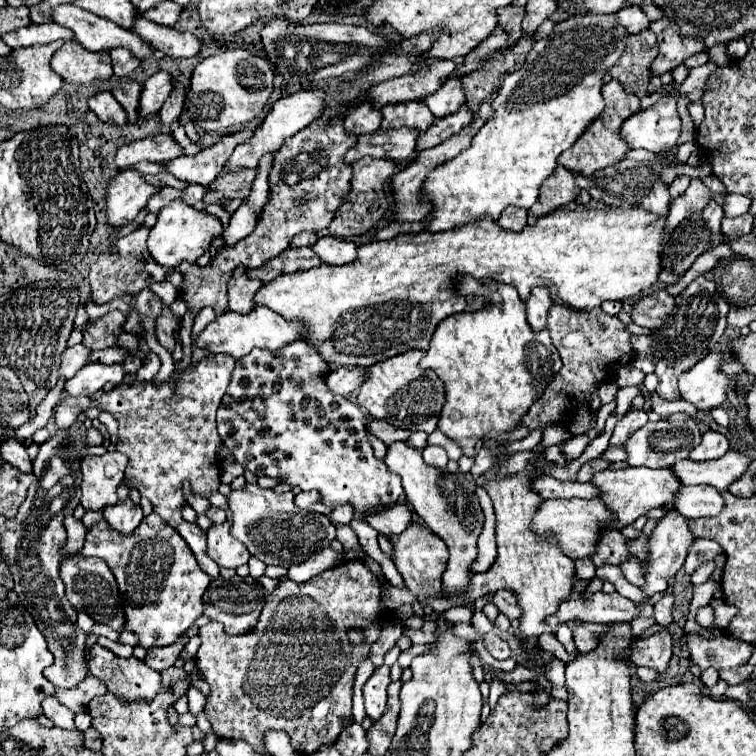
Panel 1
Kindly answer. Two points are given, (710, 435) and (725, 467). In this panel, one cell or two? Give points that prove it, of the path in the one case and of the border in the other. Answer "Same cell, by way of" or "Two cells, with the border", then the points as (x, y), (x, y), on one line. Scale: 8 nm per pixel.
Two cells, with the border (689, 458), (693, 461), (712, 461), (720, 459), (731, 449)

